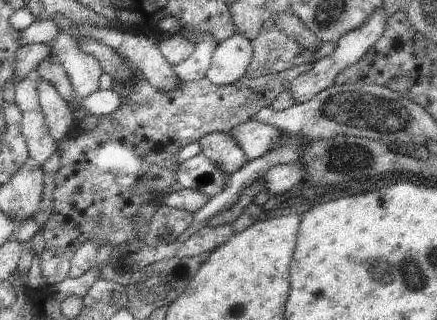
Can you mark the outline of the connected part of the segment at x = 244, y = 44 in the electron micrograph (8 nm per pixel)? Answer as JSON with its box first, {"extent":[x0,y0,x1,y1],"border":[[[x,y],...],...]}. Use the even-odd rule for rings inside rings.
{"extent":[206,32,252,86],"border":[[[234,32],[228,41],[215,46],[206,78],[217,86],[232,85],[246,75],[252,55],[251,41]]]}

